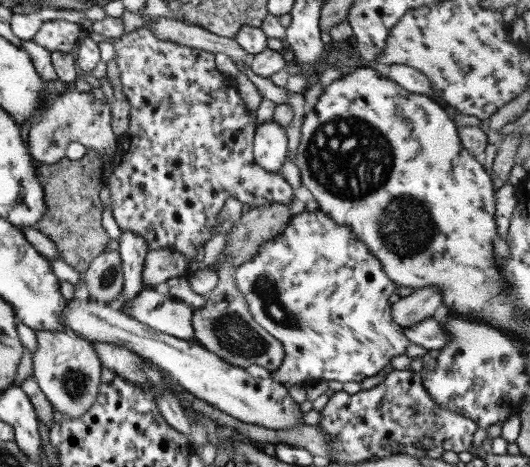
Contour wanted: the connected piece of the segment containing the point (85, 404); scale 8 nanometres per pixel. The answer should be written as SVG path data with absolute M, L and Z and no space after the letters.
M35 330L35 337L37 350L32 353L32 375L55 409L73 419L79 419L96 400L102 380L102 361L92 342L62 331Z

